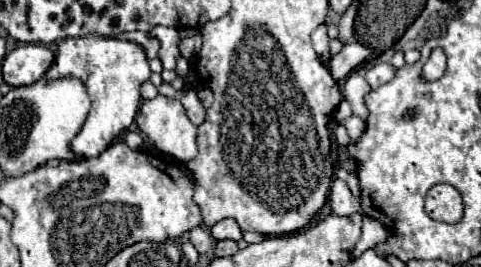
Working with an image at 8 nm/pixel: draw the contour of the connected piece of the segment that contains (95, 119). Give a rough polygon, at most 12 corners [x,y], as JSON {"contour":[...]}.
{"contour":[[67,38],[45,74],[85,82],[91,110],[71,148],[99,156],[139,110],[145,50]]}

